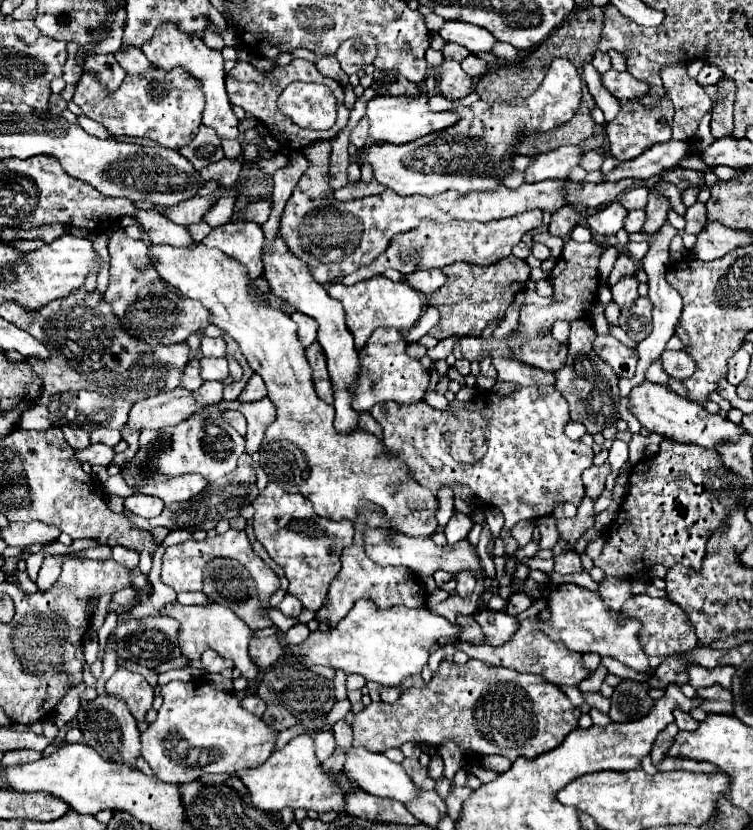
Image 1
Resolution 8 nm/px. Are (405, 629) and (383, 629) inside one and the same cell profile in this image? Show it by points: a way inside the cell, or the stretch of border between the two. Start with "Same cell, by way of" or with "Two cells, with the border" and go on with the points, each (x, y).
Same cell, by way of (394, 634)

